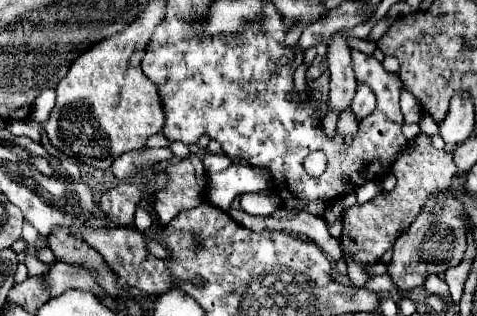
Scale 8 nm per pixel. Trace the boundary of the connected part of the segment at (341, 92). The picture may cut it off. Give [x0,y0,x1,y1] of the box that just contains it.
[327,36,355,116]

